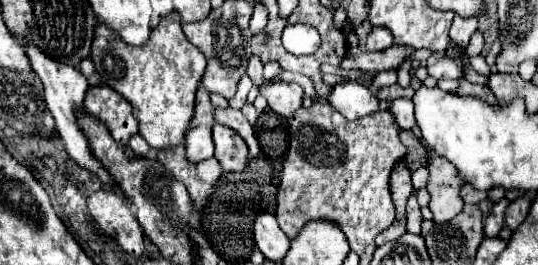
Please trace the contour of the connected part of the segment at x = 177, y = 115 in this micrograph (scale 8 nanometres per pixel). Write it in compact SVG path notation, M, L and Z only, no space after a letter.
M166 16L158 28L152 30L150 40L142 48L130 48L120 40L114 40L106 28L98 26L98 34L92 42L92 62L102 76L102 82L122 94L134 108L138 120L138 134L154 148L166 150L182 144L186 128L194 118L194 94L200 86L206 60L202 52L190 44L182 32L178 16Z

